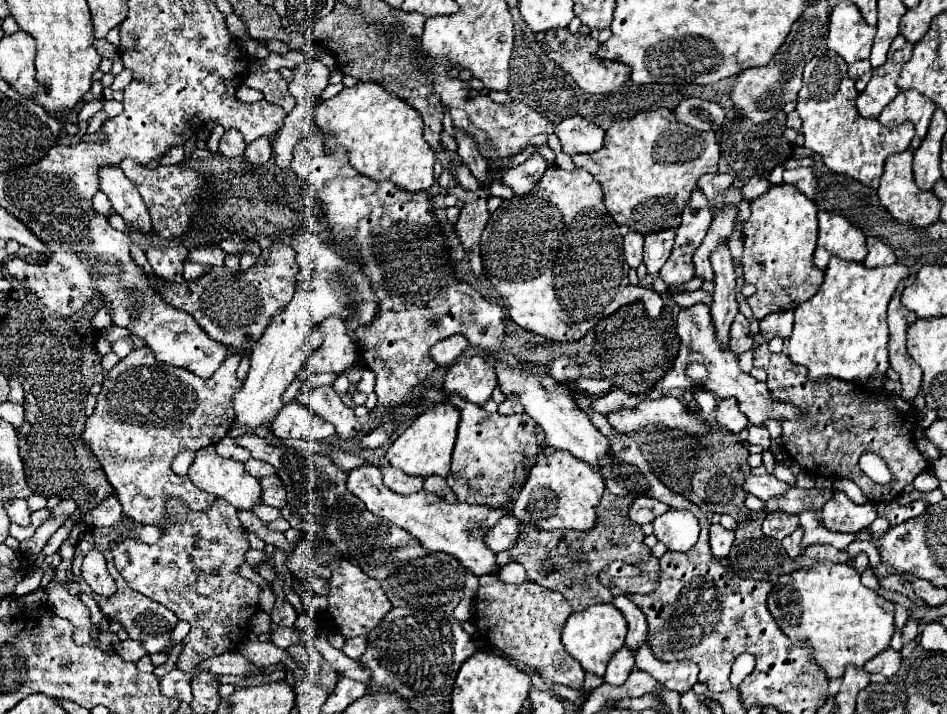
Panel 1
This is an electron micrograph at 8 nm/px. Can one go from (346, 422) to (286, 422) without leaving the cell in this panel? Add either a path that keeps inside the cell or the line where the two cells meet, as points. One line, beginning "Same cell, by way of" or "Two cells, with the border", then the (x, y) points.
Two cells, with the border (293, 401), (306, 405), (309, 409), (311, 409), (311, 411), (317, 413), (319, 417), (322, 417), (325, 421), (332, 423), (335, 426), (336, 434)

